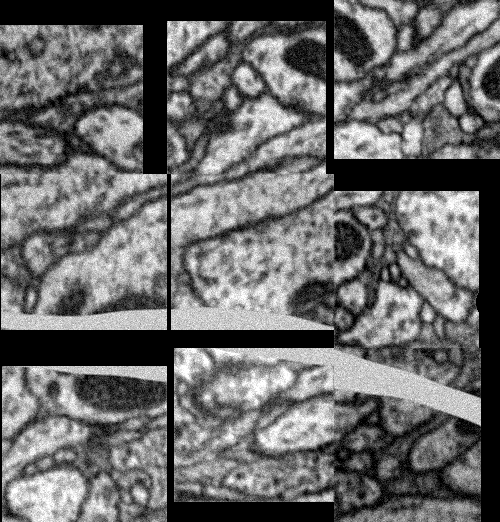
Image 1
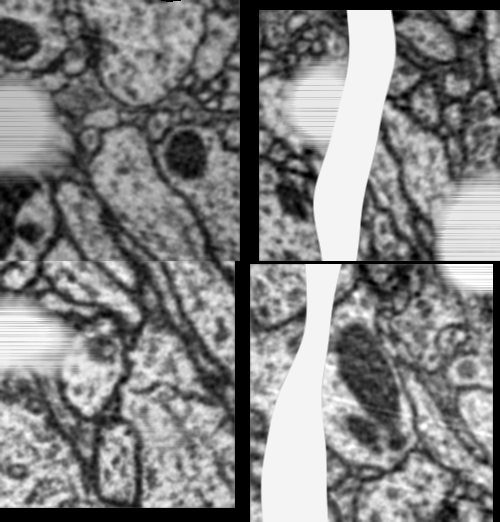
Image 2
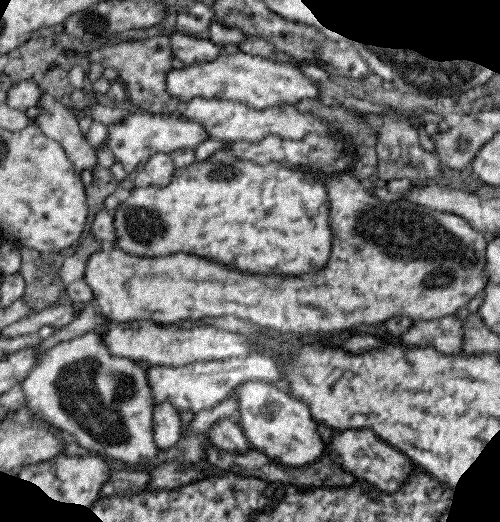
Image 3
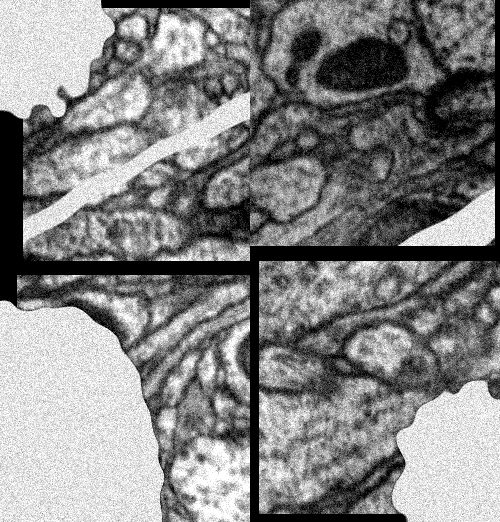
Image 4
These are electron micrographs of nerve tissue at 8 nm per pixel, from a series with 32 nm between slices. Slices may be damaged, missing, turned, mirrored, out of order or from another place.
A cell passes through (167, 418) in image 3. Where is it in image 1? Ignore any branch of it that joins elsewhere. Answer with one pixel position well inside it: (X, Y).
(250, 85)

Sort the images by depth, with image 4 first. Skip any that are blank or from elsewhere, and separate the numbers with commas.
4, 1, 2, 3

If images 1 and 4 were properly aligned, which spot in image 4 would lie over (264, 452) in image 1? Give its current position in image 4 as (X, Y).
(29, 192)

